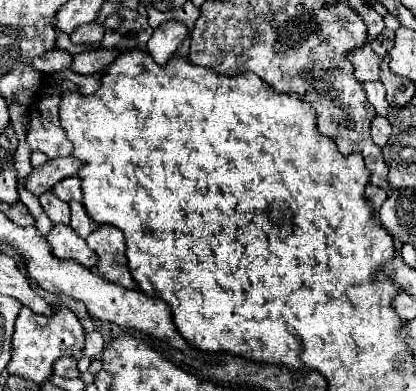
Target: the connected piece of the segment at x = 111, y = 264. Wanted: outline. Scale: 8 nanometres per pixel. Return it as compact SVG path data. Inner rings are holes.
M100 225L94 235L86 239L88 247L98 255L96 269L112 283L120 283L128 289L138 289L138 283L132 279L126 263L126 245L120 229L112 225Z

